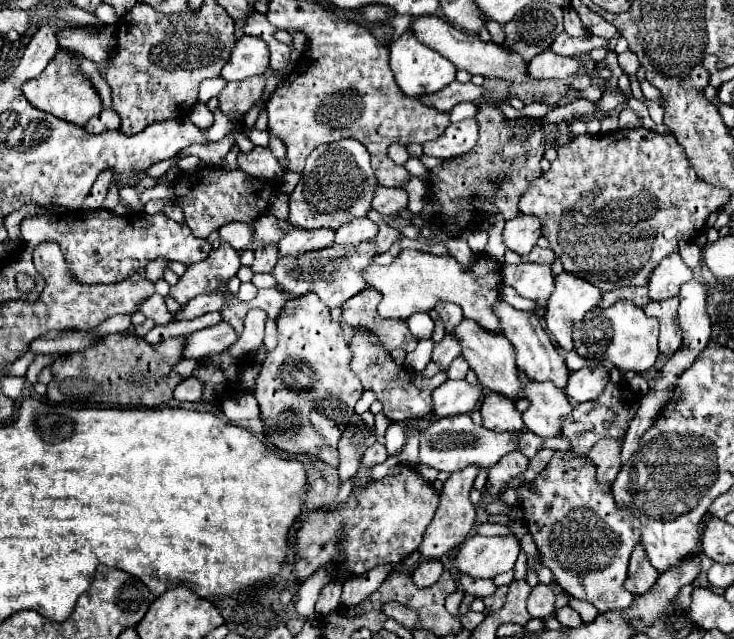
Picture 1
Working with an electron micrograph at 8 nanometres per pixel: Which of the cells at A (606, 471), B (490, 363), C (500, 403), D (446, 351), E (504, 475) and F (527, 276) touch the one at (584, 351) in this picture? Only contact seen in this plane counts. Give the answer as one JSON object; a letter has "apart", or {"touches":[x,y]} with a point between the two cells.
{"A":"apart","B":"apart","C":"apart","D":"apart","E":"apart","F":"apart"}

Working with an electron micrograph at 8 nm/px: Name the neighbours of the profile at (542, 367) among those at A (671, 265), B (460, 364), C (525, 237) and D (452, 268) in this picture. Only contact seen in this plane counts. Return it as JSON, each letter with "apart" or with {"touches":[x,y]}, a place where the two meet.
{"A":"apart","B":"apart","C":"apart","D":{"touches":[498,316]}}

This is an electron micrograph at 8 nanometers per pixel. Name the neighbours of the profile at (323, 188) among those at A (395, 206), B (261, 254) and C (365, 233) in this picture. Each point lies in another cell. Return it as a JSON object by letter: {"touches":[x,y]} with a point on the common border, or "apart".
{"A":{"touches":[373,197]},"B":"apart","C":{"touches":[349,221]}}

